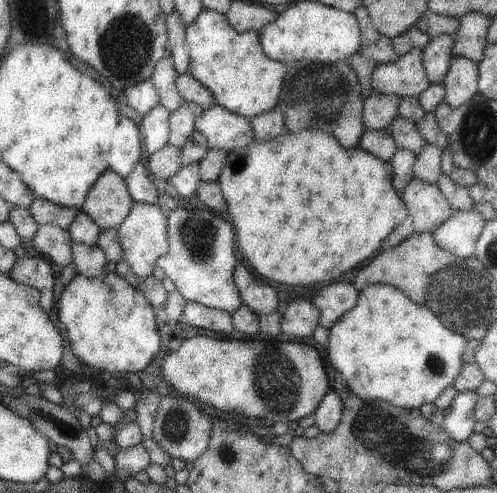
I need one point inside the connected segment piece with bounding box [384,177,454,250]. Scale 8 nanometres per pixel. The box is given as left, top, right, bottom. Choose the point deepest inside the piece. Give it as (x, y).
(428, 208)

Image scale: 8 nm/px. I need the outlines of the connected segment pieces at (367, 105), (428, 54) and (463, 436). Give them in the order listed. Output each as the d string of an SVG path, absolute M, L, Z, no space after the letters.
M372 93L364 98L363 120L366 129L388 129L389 124L398 116L400 104L398 95Z
M439 34L422 49L425 72L431 85L443 84L444 77L449 71L450 61L454 57L452 52L454 41L455 38L452 35Z
M473 390L459 392L453 399L444 417L443 428L454 440L468 442L476 421L473 412L480 399Z

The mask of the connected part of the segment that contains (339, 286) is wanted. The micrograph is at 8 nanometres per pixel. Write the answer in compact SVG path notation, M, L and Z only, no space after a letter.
M334 282L324 286L311 303L319 310L319 325L330 328L342 315L352 311L360 300L360 291L351 283Z

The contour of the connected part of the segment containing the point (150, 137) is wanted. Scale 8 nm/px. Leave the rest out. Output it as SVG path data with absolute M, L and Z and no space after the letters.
M158 103L140 120L141 131L145 134L145 147L149 155L168 145L170 113L169 109Z

